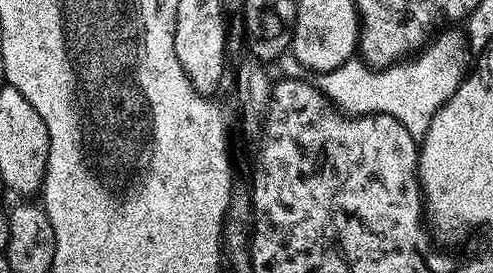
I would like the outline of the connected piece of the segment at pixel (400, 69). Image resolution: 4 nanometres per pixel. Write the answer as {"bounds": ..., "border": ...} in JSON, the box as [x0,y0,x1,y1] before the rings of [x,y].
{"bounds":[318,27,470,138],"border":[[[459,27],[441,31],[427,47],[417,51],[414,58],[405,58],[387,67],[373,67],[360,58],[348,59],[336,69],[323,73],[318,88],[327,101],[349,116],[390,114],[398,118],[412,136],[422,138],[430,130],[434,114],[438,114],[440,107],[458,90],[470,68],[468,37],[456,28]]]}

